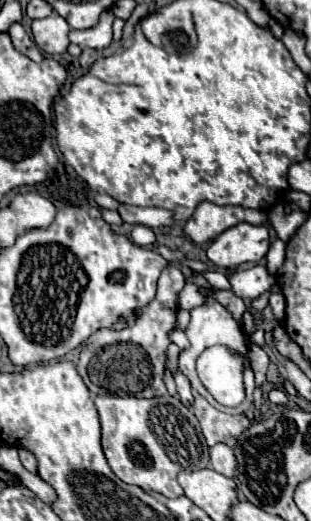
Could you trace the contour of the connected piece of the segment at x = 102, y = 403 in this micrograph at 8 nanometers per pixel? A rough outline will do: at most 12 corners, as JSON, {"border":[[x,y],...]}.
{"border":[[95,397],[121,481],[173,499],[209,465],[177,397]]}

